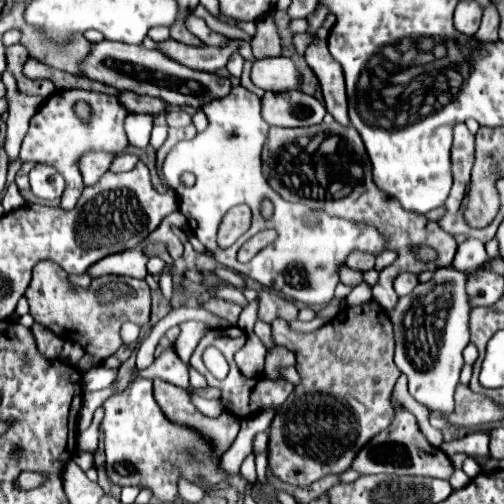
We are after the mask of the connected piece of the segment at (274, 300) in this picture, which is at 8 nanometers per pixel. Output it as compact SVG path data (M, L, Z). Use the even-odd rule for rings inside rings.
M260 292L260 310L258 310L258 318L264 322L272 322L276 318L282 318L286 322L296 320L298 318L298 308L294 302L282 298L276 292Z

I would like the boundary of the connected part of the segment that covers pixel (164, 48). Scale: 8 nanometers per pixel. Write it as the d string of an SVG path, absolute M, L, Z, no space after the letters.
M166 40L158 44L158 50L164 52L164 56L172 56L172 60L188 68L196 68L200 72L218 72L220 68L226 66L228 56L238 50L238 42L232 40L228 46L216 48L216 46L186 46L176 40Z

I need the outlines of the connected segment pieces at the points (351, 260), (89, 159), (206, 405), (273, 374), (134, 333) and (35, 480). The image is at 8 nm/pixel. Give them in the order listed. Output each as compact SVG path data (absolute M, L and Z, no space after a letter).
M352 252L352 256L348 256L346 264L354 270L360 270L360 272L366 272L372 268L374 264L374 256L372 254L366 254L366 252Z
M86 152L86 156L79 162L84 186L96 184L100 180L100 176L108 170L108 164L112 160L114 160L114 154L108 154L108 152Z
M192 394L192 400L194 400L196 408L198 408L204 416L210 416L210 418L216 418L216 416L218 416L218 400L204 400L204 398L194 396L194 394Z
M274 346L268 350L266 354L266 366L264 366L264 374L268 378L280 378L280 374L276 372L278 366L294 366L296 364L296 356L284 348L284 346Z
M124 322L122 324L122 342L124 342L124 346L130 346L130 344L134 344L136 340L138 340L138 334L140 334L140 328L136 326L136 324L132 324L132 322Z
M20 472L20 478L18 478L18 486L22 490L28 490L28 488L34 488L36 484L40 484L44 480L44 476L40 476L38 472Z

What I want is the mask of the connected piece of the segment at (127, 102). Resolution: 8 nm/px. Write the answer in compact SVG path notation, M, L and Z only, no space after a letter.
M122 92L120 102L136 114L158 114L164 112L168 108L168 104L164 104L164 100L160 98L152 98L152 96L140 96L134 92Z

